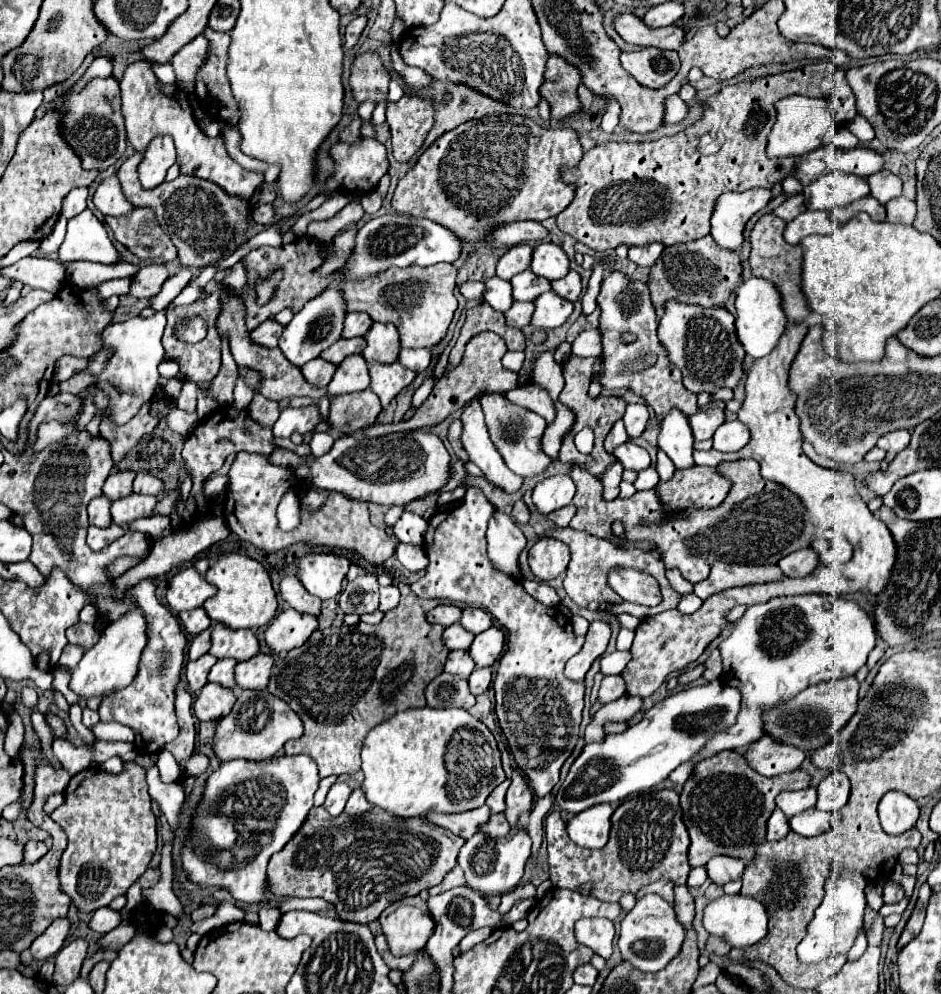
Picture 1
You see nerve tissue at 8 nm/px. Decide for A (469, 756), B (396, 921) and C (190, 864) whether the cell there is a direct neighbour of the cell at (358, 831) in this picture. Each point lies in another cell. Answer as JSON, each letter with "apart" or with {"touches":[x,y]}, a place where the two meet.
{"A":{"touches":[395,815]},"B":{"touches":[395,901]},"C":{"touches":[285,843]}}

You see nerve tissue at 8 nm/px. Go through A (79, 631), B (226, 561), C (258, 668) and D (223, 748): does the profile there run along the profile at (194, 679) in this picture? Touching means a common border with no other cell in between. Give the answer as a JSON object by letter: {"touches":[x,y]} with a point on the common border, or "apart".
{"A":"apart","B":"apart","C":"apart","D":"apart"}

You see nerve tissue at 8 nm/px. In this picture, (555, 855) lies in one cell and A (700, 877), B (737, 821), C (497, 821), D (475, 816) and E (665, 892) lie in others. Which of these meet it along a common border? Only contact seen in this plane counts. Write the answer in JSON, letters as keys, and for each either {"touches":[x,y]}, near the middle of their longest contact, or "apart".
{"A":{"touches":[688,875]},"B":{"touches":[686,829]},"C":"apart","D":"apart","E":{"touches":[656,881]}}

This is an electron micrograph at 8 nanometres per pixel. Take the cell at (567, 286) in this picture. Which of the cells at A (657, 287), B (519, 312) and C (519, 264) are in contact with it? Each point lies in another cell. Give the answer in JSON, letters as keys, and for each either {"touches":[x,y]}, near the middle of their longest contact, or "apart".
{"A":"apart","B":"apart","C":"apart"}

